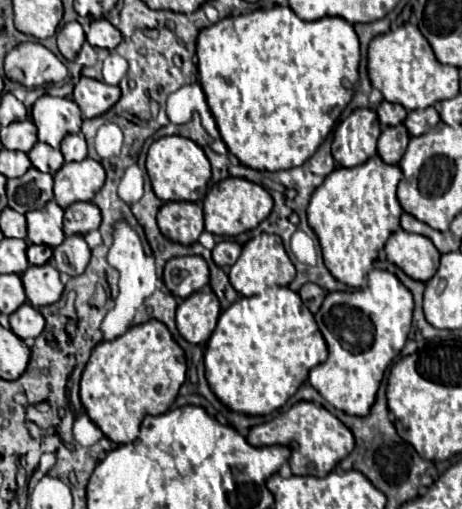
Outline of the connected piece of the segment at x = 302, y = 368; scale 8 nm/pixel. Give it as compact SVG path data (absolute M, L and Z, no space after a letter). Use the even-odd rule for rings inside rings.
M271 287L263 295L239 297L229 305L207 343L205 373L213 393L233 411L267 415L283 407L307 379L309 369L327 359L327 343L299 293Z

